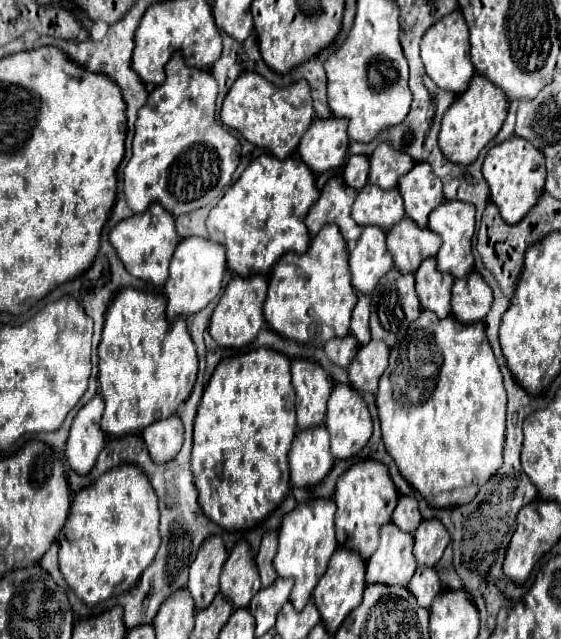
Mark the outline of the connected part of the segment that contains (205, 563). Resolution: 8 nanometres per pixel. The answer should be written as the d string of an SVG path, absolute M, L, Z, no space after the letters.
M211 535L199 549L189 569L187 589L197 609L205 609L219 591L219 573L227 559L227 549L221 537Z

